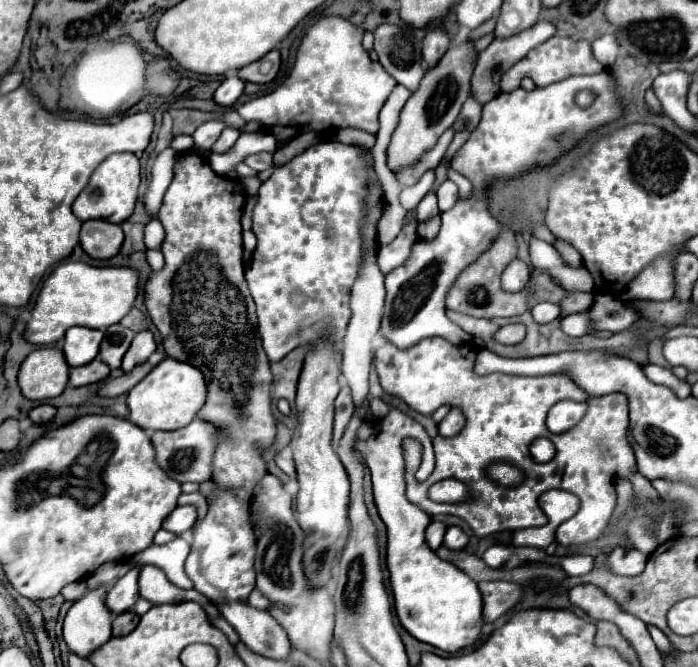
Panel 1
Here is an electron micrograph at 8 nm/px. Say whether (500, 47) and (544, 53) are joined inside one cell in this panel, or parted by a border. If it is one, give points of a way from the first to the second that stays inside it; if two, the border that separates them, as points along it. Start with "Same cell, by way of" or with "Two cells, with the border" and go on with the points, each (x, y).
Two cells, with the border (500, 92), (501, 76), (507, 70), (510, 70), (511, 66), (515, 65), (515, 62), (522, 60), (533, 48), (536, 48), (545, 40), (557, 34)

